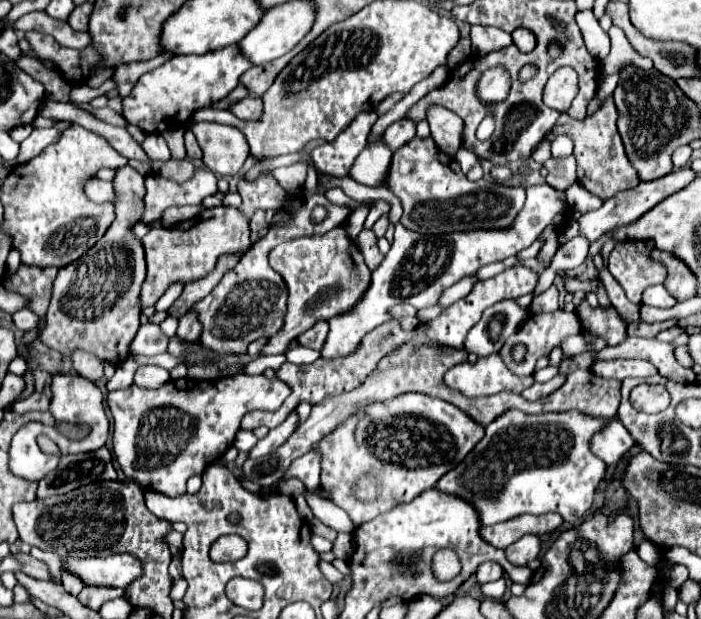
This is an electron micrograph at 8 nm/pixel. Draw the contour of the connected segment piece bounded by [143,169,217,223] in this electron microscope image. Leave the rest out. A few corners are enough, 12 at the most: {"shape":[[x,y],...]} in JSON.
{"shape":[[197,169],[175,183],[145,179],[143,223],[155,223],[173,205],[199,205],[217,193],[217,177]]}

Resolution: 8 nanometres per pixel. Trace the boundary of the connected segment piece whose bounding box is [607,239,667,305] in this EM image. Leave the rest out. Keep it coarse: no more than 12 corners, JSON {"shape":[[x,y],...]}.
{"shape":[[651,239],[619,243],[609,273],[641,305],[645,287],[663,283],[667,267],[651,258]]}

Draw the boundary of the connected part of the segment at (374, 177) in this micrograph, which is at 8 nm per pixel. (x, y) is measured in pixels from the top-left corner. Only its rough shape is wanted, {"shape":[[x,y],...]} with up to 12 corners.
{"shape":[[379,139],[367,143],[351,167],[363,185],[387,181],[391,151]]}

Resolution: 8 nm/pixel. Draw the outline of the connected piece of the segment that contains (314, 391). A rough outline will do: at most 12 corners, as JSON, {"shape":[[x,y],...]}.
{"shape":[[393,319],[345,359],[283,363],[277,377],[293,389],[281,409],[243,421],[273,429],[301,401],[319,403],[363,383],[411,333]]}

